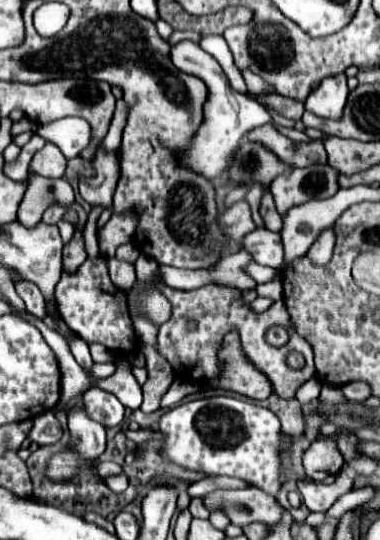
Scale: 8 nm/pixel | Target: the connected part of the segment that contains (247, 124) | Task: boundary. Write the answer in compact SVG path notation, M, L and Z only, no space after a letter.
M181 41L175 47L171 47L171 61L181 71L199 77L209 89L209 97L207 97L207 103L203 109L205 111L203 127L197 131L197 137L191 141L191 147L181 155L181 161L187 167L195 167L195 171L199 171L201 175L215 179L217 175L221 175L227 169L227 163L233 159L235 151L239 149L239 141L245 133L249 133L255 127L267 125L267 123L271 123L275 127L277 123L267 113L267 109L261 103L257 103L257 99L235 91L227 83L227 77L223 75L223 69L219 67L219 63L211 55L207 55L197 43Z

